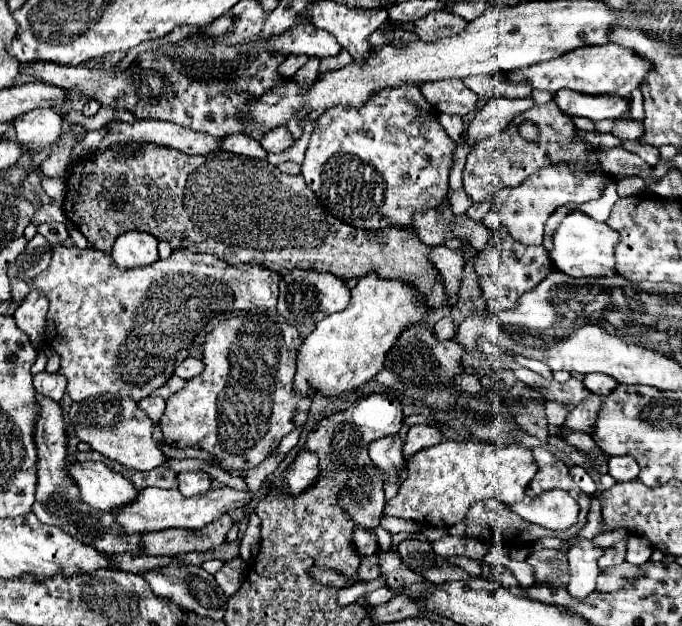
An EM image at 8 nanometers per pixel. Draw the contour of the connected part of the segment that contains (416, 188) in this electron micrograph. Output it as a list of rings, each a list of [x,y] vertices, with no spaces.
[[[400,84],[394,88],[384,88],[382,92],[376,92],[374,96],[370,96],[366,100],[366,104],[352,108],[352,106],[338,106],[338,108],[330,108],[326,110],[320,118],[318,118],[318,126],[314,128],[312,136],[310,136],[310,144],[306,148],[306,158],[302,162],[302,176],[306,180],[306,186],[322,200],[322,204],[326,206],[326,210],[336,216],[338,220],[362,228],[362,230],[378,230],[378,228],[386,228],[386,226],[406,226],[410,224],[410,216],[414,214],[414,210],[418,208],[436,208],[438,204],[442,204],[442,200],[448,194],[448,172],[452,166],[452,152],[456,150],[456,142],[452,142],[446,132],[442,130],[442,126],[438,124],[438,110],[430,108],[430,102],[422,96],[420,88],[416,84]]]

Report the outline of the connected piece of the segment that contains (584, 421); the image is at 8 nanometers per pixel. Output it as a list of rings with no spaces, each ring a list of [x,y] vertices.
[[[594,394],[592,398],[582,400],[580,404],[574,406],[574,410],[566,416],[566,428],[578,428],[580,432],[586,432],[586,428],[590,428],[590,420],[594,420],[594,412],[598,412],[600,408],[600,398]]]

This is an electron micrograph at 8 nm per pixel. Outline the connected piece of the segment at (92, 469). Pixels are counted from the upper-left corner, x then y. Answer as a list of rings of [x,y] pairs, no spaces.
[[[76,462],[70,464],[68,472],[76,480],[82,500],[102,512],[114,512],[138,496],[136,486],[104,462]]]

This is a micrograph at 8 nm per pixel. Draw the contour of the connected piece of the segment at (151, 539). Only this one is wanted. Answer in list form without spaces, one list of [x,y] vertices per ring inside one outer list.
[[[220,516],[202,530],[158,530],[142,534],[142,552],[146,556],[176,556],[184,552],[206,552],[220,546],[232,528],[232,518]]]

